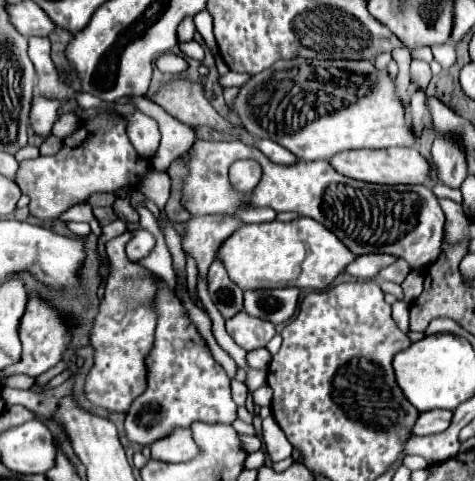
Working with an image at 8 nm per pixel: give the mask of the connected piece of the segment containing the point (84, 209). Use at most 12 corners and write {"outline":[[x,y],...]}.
{"outline":[[89,203],[73,206],[59,220],[87,222],[98,236],[102,229]]}

